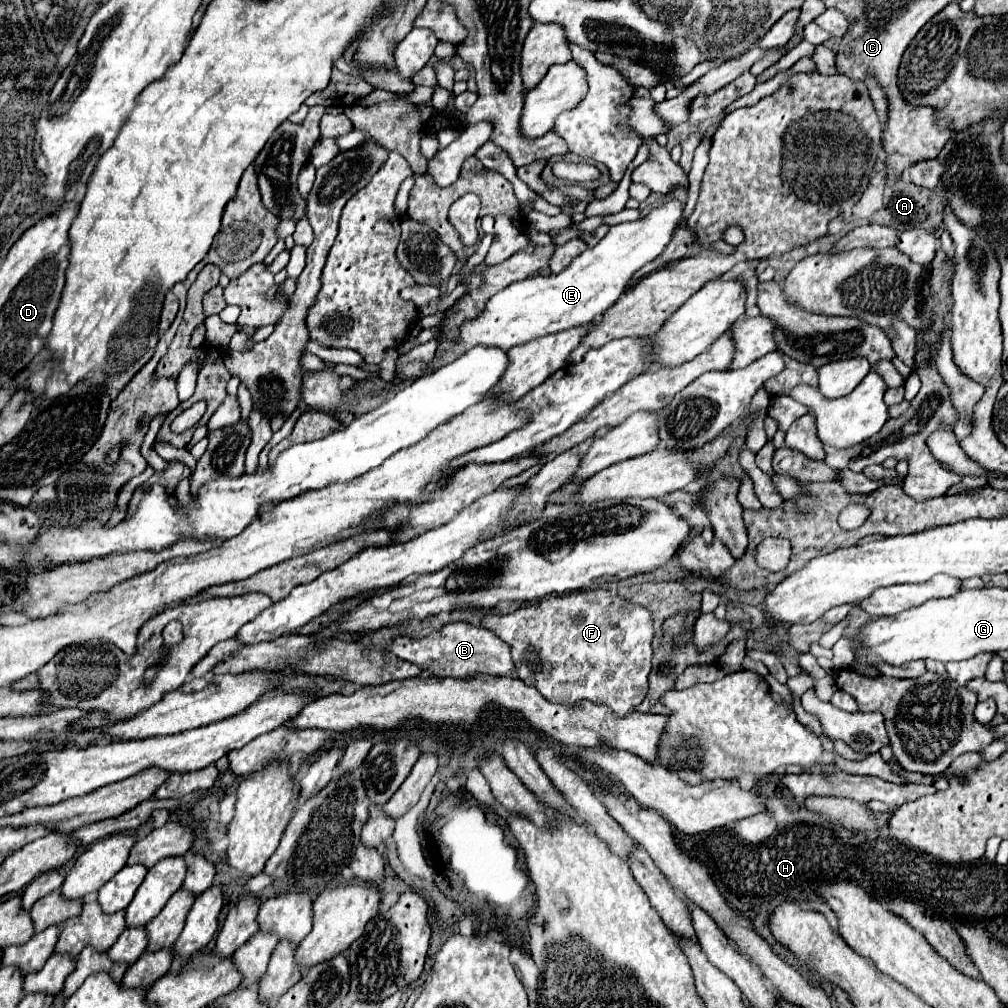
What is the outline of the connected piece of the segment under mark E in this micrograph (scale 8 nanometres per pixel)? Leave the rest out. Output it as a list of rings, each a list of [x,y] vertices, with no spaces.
[[[672,199],[662,207],[654,209],[652,213],[648,213],[640,221],[612,225],[608,235],[596,247],[588,247],[560,273],[556,275],[552,273],[548,277],[536,275],[524,281],[516,281],[508,285],[504,291],[496,293],[492,299],[488,299],[486,309],[480,317],[476,317],[474,321],[466,321],[466,325],[460,327],[456,345],[446,349],[436,363],[422,363],[422,361],[406,363],[402,369],[394,373],[392,385],[414,381],[430,369],[448,365],[476,345],[488,345],[508,351],[516,345],[522,345],[524,341],[532,341],[548,333],[560,333],[564,329],[592,323],[598,315],[610,309],[618,301],[618,297],[626,293],[626,289],[632,283],[632,275],[642,265],[654,261],[666,249],[674,229],[680,223],[682,223],[682,205],[680,201]]]

